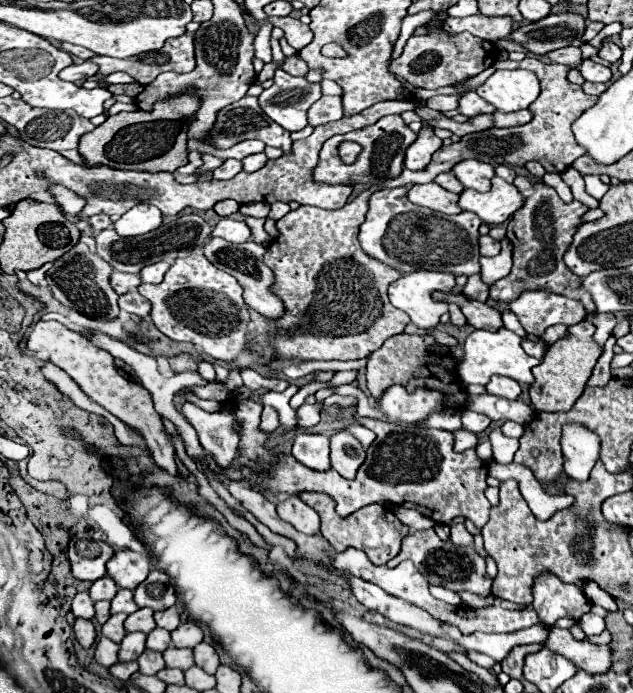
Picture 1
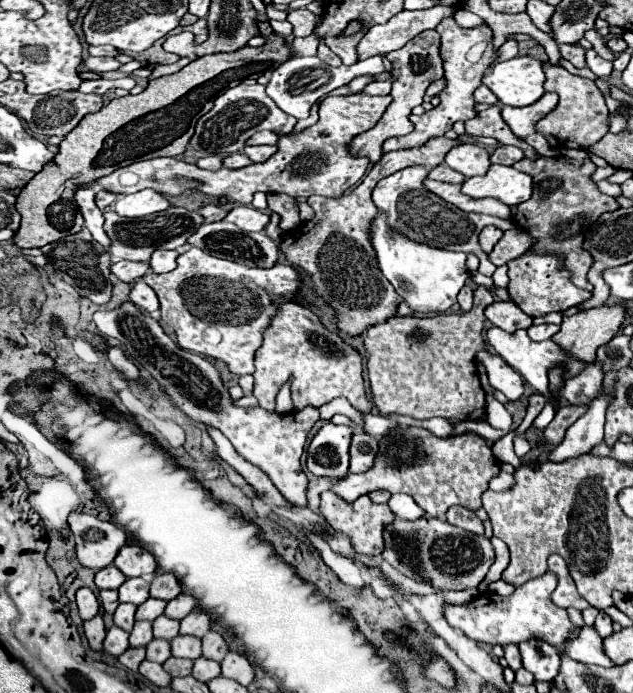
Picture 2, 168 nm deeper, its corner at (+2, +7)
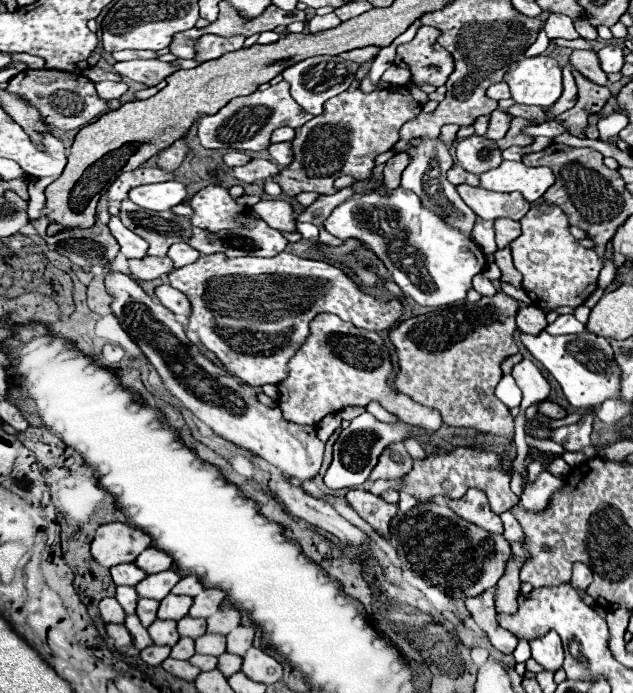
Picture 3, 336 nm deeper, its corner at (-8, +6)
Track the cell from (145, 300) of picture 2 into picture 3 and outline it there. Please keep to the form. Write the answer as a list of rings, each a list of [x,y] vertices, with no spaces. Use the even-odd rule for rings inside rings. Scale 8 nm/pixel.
[[[162,284],[156,288],[156,298],[176,314],[176,320],[180,324],[188,324],[188,318],[192,314],[192,306],[190,300],[186,298],[186,294],[182,294],[180,290],[172,288],[170,284]]]

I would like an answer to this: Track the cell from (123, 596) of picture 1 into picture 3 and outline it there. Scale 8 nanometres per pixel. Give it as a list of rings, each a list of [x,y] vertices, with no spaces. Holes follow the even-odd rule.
[[[166,570],[166,572],[158,572],[158,574],[150,574],[146,576],[138,586],[136,592],[138,596],[148,596],[154,600],[162,600],[170,594],[170,590],[180,582],[180,574],[174,570]]]

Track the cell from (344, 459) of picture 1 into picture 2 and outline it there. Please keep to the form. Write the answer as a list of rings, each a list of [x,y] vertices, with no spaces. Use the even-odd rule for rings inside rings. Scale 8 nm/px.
[[[354,433],[350,443],[350,473],[366,473],[374,465],[378,439],[366,433]]]

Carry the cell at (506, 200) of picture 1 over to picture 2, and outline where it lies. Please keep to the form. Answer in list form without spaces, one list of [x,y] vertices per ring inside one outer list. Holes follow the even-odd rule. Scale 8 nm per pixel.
[[[492,165],[484,177],[470,177],[462,185],[462,193],[472,199],[492,197],[504,205],[518,205],[532,195],[532,179],[514,167]]]

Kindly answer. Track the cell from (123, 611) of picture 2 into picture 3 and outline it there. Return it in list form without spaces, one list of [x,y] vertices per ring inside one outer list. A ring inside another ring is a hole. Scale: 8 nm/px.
[[[140,598],[140,600],[138,600],[138,610],[136,610],[136,614],[138,614],[140,622],[142,622],[146,628],[156,620],[156,610],[158,610],[158,606],[160,606],[160,602],[158,602],[158,600],[152,600],[152,598]]]

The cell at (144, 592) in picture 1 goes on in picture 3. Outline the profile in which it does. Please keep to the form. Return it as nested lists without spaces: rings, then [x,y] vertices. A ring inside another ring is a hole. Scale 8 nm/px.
[[[184,576],[174,588],[172,588],[172,592],[174,594],[188,594],[188,596],[196,596],[196,594],[200,594],[204,590],[204,586],[202,586],[202,582],[200,582],[200,578],[196,578],[196,576]]]

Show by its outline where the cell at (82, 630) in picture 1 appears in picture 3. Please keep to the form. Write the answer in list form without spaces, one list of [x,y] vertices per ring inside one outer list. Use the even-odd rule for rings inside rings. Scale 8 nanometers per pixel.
[[[106,624],[106,632],[108,632],[108,636],[114,640],[114,646],[116,646],[116,650],[118,652],[122,652],[122,654],[126,654],[126,656],[136,656],[136,654],[140,654],[140,650],[136,650],[134,648],[134,644],[132,644],[132,636],[130,636],[130,632],[126,630],[126,626],[118,626],[118,624]]]

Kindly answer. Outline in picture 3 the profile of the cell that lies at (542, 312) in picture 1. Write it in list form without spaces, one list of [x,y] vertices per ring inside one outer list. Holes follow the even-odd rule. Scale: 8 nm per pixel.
[[[536,202],[528,214],[520,220],[522,234],[510,244],[514,264],[524,276],[524,290],[532,302],[540,308],[560,308],[560,306],[580,306],[586,296],[598,286],[598,274],[604,266],[600,256],[584,246],[570,234],[568,216],[550,202]]]

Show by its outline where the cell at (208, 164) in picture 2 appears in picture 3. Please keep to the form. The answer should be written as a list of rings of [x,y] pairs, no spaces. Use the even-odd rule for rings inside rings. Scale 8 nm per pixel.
[[[232,150],[232,152],[228,152],[228,154],[224,156],[224,164],[226,164],[226,166],[230,166],[230,168],[236,168],[236,166],[246,164],[246,162],[248,162],[248,158],[250,158],[250,154],[240,152],[240,150]]]

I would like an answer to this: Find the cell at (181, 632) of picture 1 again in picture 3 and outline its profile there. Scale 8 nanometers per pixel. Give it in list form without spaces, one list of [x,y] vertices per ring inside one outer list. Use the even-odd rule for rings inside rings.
[[[224,608],[218,610],[216,614],[212,614],[208,618],[208,632],[216,632],[216,634],[228,634],[230,630],[234,630],[240,624],[240,612],[236,608]]]

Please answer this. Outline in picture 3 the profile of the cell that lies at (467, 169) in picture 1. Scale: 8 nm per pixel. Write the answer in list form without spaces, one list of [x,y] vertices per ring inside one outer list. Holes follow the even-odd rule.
[[[470,136],[456,144],[456,158],[464,170],[482,174],[502,164],[502,150],[486,136]]]

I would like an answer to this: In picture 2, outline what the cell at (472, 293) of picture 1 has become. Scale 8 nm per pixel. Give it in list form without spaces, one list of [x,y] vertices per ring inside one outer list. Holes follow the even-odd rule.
[[[486,287],[474,289],[474,307],[468,313],[439,313],[436,317],[392,317],[380,325],[368,329],[364,337],[366,365],[373,401],[382,415],[408,415],[414,419],[444,417],[454,421],[480,419],[484,415],[484,391],[476,375],[474,355],[484,349],[482,311],[494,301],[494,295]]]

